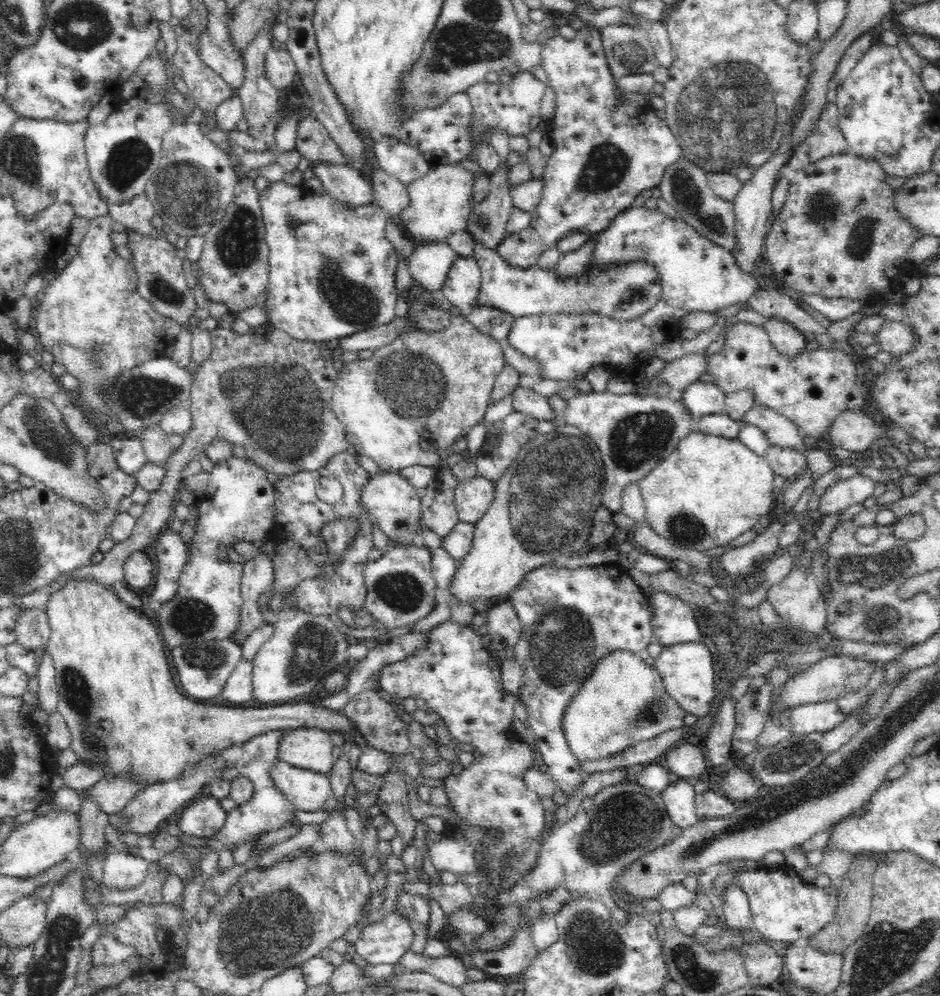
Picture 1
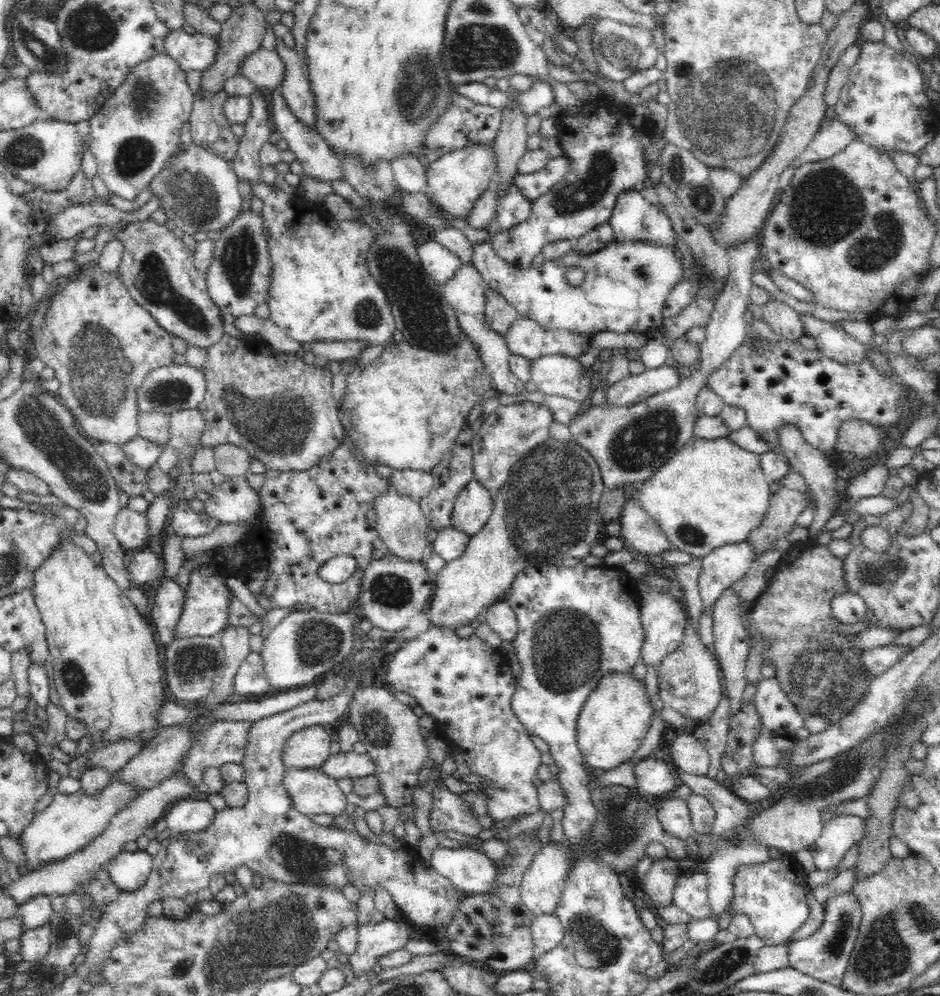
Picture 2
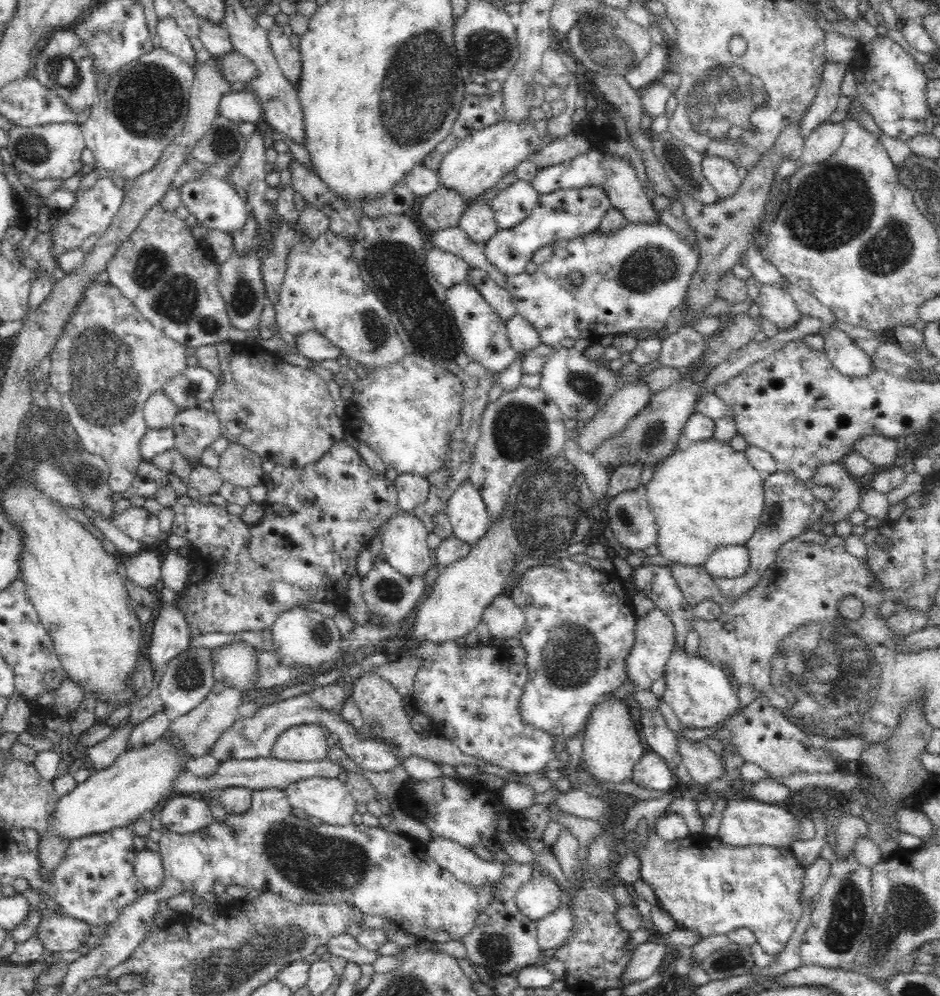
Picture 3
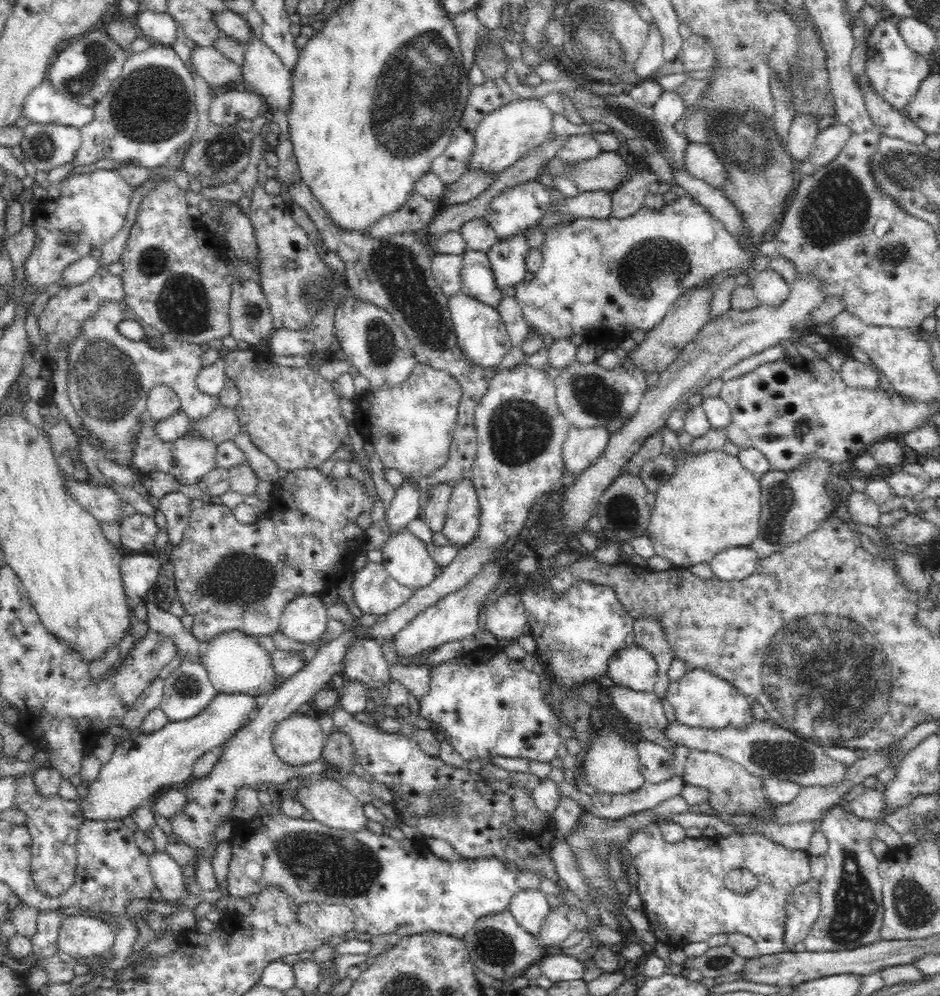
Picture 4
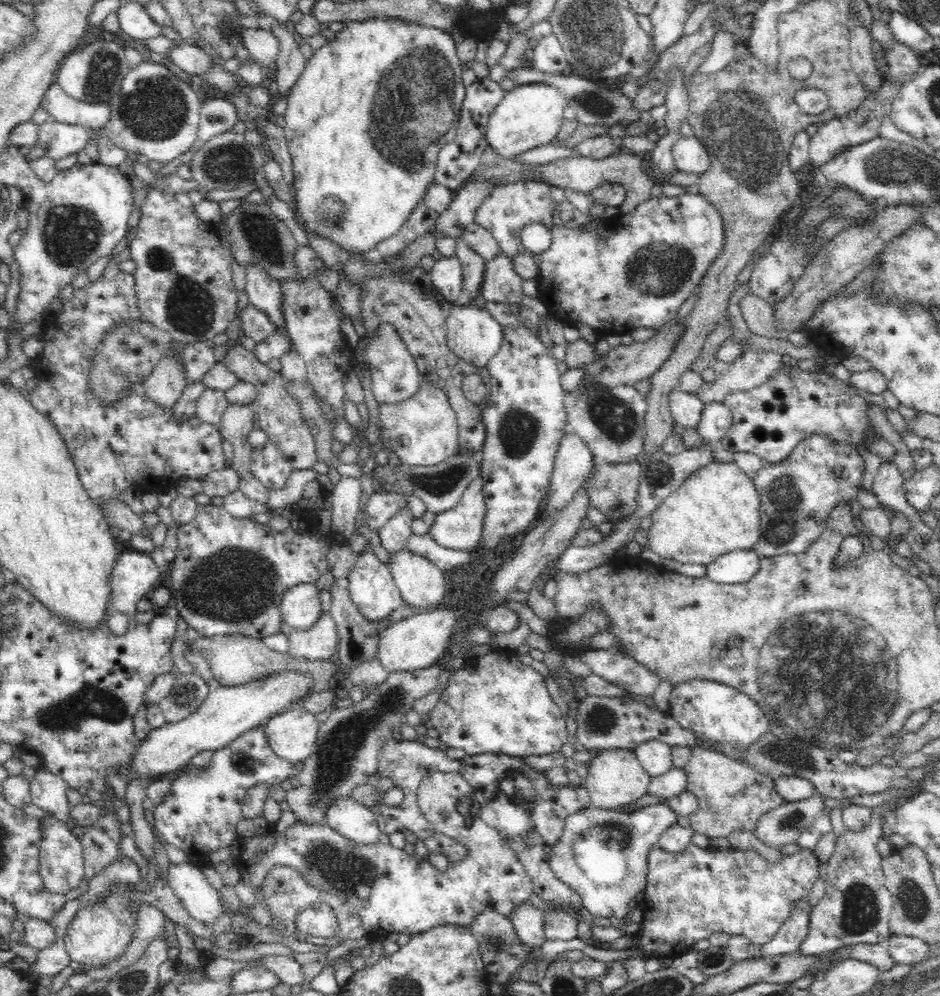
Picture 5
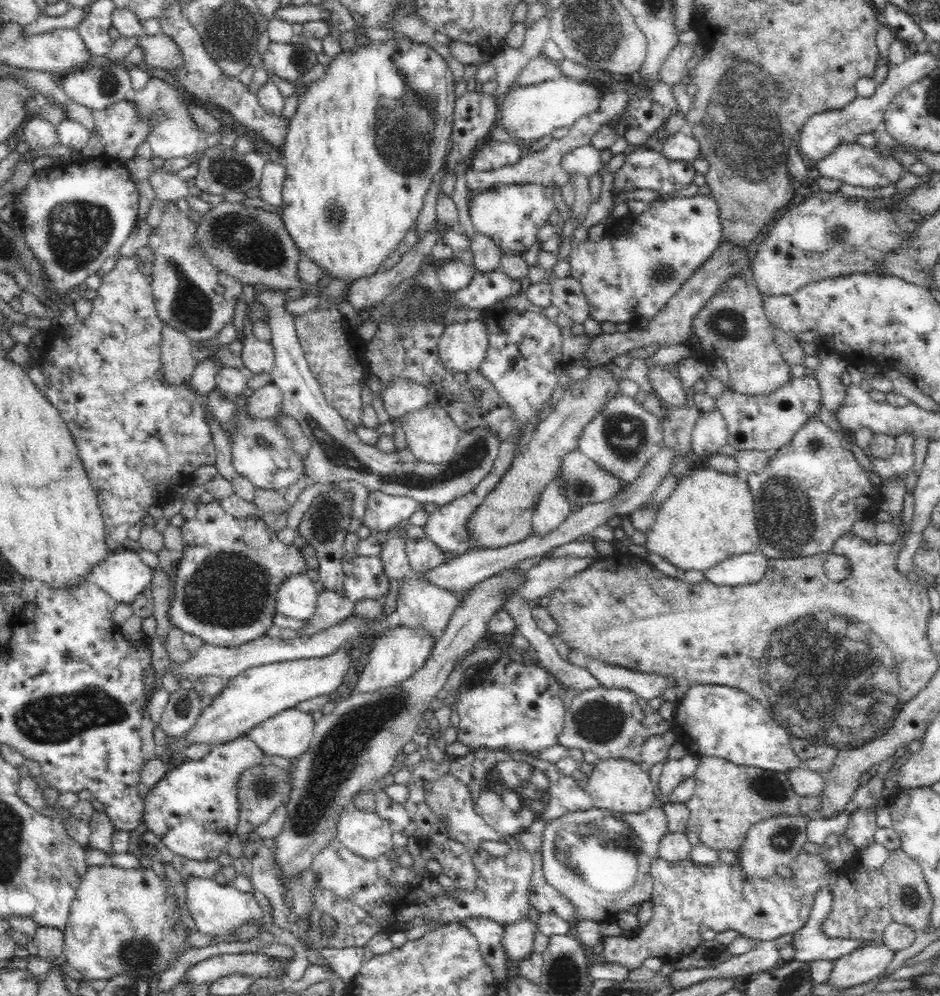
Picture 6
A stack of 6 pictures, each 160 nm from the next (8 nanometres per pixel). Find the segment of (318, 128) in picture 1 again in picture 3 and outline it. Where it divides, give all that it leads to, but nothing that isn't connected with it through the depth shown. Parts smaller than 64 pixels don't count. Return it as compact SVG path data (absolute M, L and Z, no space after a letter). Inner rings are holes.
M276 23L267 33L271 49L275 54L282 73L290 83L294 83L294 87L296 87L297 90L302 70L301 52L299 48L295 48L292 45L289 36L286 35L283 28Z

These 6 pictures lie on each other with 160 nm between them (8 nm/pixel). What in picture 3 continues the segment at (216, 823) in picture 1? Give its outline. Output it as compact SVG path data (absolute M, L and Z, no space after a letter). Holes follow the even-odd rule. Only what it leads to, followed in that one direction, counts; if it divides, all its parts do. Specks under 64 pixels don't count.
M172 794L158 818L168 831L178 834L192 833L214 822L211 808L204 799L182 794Z

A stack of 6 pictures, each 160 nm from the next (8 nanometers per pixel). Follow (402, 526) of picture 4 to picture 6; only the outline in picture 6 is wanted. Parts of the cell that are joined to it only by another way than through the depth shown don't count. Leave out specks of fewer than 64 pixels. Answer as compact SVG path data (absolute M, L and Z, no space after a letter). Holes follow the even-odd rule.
M398 527L389 534L386 544L383 544L384 550L380 554L380 559L388 580L400 582L412 572L405 552L404 538L406 538L406 529Z

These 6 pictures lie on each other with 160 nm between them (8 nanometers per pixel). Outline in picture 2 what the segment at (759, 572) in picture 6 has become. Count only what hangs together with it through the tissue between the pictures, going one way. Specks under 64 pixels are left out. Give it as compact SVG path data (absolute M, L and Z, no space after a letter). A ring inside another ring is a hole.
M742 541L732 544L725 544L714 548L709 554L706 554L702 559L702 568L698 578L699 593L701 594L703 602L703 610L699 620L699 637L700 642L717 660L717 652L714 646L713 633L713 607L718 596L722 594L724 588L731 586L736 580L740 580L746 576L746 572L752 568L755 562L755 554L753 554L752 545L748 541Z

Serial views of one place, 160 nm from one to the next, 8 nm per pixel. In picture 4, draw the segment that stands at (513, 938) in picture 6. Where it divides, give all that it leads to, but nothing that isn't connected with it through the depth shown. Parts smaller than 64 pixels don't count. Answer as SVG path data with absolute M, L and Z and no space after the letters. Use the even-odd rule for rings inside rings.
M543 889L538 891L518 891L509 905L509 912L516 923L528 934L538 938L546 916L551 908L545 898Z

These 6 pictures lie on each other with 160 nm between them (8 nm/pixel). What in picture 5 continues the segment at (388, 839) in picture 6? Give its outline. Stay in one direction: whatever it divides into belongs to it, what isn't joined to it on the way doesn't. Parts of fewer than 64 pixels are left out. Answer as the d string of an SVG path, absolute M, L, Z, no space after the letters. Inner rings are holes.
M351 796L336 799L326 809L327 824L356 844L376 844L382 832L369 807Z

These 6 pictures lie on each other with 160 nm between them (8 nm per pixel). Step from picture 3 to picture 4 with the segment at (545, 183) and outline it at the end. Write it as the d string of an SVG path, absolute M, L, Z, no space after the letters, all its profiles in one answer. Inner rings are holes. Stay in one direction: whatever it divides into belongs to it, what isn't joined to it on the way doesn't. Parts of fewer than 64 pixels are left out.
M604 151L596 158L580 161L567 175L554 177L555 188L570 198L586 190L611 193L622 185L630 170L628 159L622 159L617 151Z

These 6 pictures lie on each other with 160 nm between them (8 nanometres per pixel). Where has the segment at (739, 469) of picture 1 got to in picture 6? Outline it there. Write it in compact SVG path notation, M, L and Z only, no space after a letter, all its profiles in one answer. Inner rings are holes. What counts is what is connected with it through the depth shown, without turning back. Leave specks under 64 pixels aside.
M710 468L706 470L694 470L680 480L670 497L659 506L655 523L647 530L646 545L638 546L632 543L629 552L640 558L645 558L649 553L659 555L665 561L682 571L700 571L714 568L732 558L736 554L748 554L757 552L758 531L757 518L754 512L754 502L750 493L746 477L744 475L731 476L722 474Z

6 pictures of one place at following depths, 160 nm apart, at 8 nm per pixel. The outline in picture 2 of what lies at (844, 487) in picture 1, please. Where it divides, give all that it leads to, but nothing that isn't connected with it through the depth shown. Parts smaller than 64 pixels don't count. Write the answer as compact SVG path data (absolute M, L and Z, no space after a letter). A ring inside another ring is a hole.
M886 465L872 466L866 472L862 472L856 478L850 480L850 484L846 488L846 498L856 501L860 500L860 498L879 496L883 494L888 478L890 478L890 474Z

